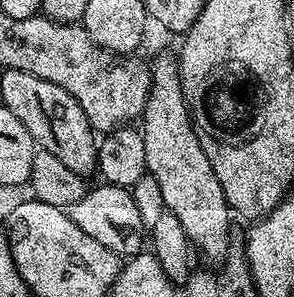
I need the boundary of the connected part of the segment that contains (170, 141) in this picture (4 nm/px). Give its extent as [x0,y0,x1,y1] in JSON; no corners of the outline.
[139,57,231,262]

